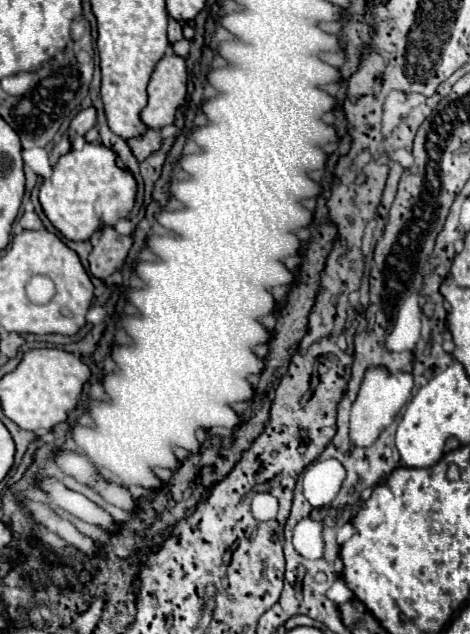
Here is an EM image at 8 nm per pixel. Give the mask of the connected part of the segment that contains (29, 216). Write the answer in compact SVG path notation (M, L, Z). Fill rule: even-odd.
M24 212L22 218L20 218L20 226L26 228L26 230L40 230L40 228L44 228L42 220L34 212Z

